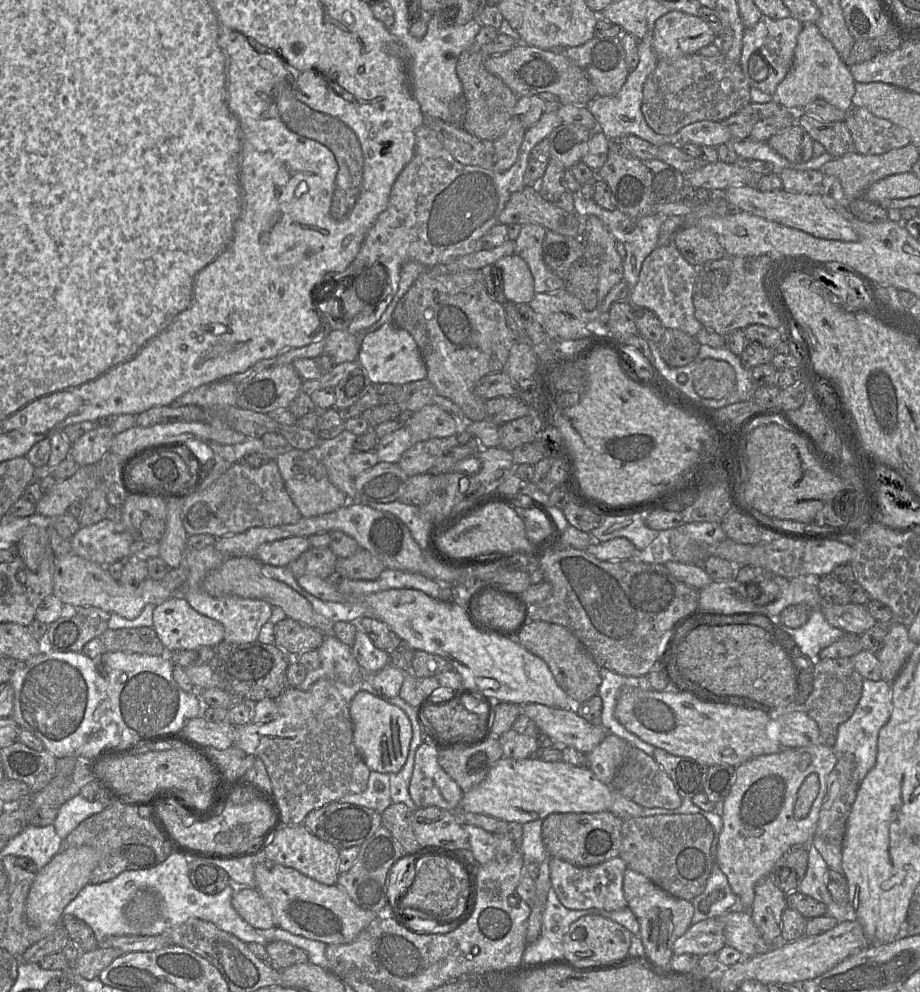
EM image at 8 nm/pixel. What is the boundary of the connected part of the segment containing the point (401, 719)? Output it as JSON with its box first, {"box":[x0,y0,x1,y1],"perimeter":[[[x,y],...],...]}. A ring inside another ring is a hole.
{"box":[349,692,412,773],"perimeter":[[[358,692],[349,704],[353,724],[353,743],[370,769],[380,773],[397,773],[404,766],[412,738],[408,716],[397,706],[366,692]]]}

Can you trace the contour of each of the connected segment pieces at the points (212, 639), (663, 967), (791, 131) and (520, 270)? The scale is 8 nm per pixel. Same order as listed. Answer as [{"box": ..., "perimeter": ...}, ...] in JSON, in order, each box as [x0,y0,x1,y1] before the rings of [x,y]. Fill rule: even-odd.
[{"box":[152,595,224,652],"perimeter":[[[181,595],[157,604],[152,615],[153,629],[167,652],[178,650],[196,651],[201,646],[215,647],[224,640],[223,625],[212,618],[196,612]]]},{"box":[623,868,694,976],"perimeter":[[[627,868],[623,878],[623,891],[627,906],[637,918],[640,925],[640,938],[645,954],[654,969],[662,976],[675,975],[670,968],[673,944],[691,926],[694,908],[691,901],[675,898],[655,885],[649,878]]]},{"box":[767,122,812,163],"perimeter":[[[797,122],[767,140],[770,148],[792,163],[804,163],[812,158],[812,142],[811,136]]]},{"box":[494,255,535,304],"perimeter":[[[518,255],[494,263],[502,272],[503,291],[507,301],[529,304],[535,295],[534,280],[527,263]]]}]

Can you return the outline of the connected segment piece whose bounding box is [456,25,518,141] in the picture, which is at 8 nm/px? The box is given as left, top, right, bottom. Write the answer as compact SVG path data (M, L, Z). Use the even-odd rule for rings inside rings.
M483 25L473 44L459 55L456 64L456 74L461 82L466 102L466 113L461 125L468 133L482 141L494 141L504 134L513 117L513 110L518 100L510 88L499 77L488 72L484 66L486 58L481 48L498 34L499 32L493 27Z

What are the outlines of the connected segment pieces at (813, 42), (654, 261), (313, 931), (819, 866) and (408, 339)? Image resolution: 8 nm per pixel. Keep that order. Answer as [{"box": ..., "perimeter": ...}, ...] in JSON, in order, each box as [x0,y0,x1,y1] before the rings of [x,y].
[{"box":[775,23,855,114],"perimeter":[[[803,23],[803,29],[797,37],[793,64],[786,77],[779,83],[775,92],[775,101],[796,114],[809,102],[823,99],[842,111],[852,108],[855,94],[855,80],[849,67],[839,56],[837,50],[819,31],[815,23]]]},{"box":[631,243,702,336],"perimeter":[[[673,243],[657,246],[644,260],[631,303],[654,312],[665,328],[675,328],[695,336],[702,327],[694,314],[693,291],[698,267],[688,263]]]},{"box":[254,861,377,944],"perimeter":[[[272,861],[259,863],[254,869],[256,888],[271,907],[275,925],[292,934],[317,940],[326,944],[352,942],[376,917],[377,914],[358,906],[339,885],[322,884],[291,867]]]},{"box":[798,842,840,915],"perimeter":[[[812,842],[808,843],[808,864],[803,879],[798,883],[798,891],[812,897],[828,907],[828,915],[840,914],[840,907],[833,901],[827,889],[828,866]]]},{"box":[357,322,427,384],"perimeter":[[[392,322],[365,336],[357,361],[372,383],[405,384],[427,378],[427,368],[415,340],[409,332]]]}]

